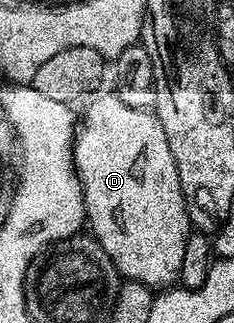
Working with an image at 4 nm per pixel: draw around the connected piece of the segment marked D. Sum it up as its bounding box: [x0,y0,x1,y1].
[74,92,192,288]

